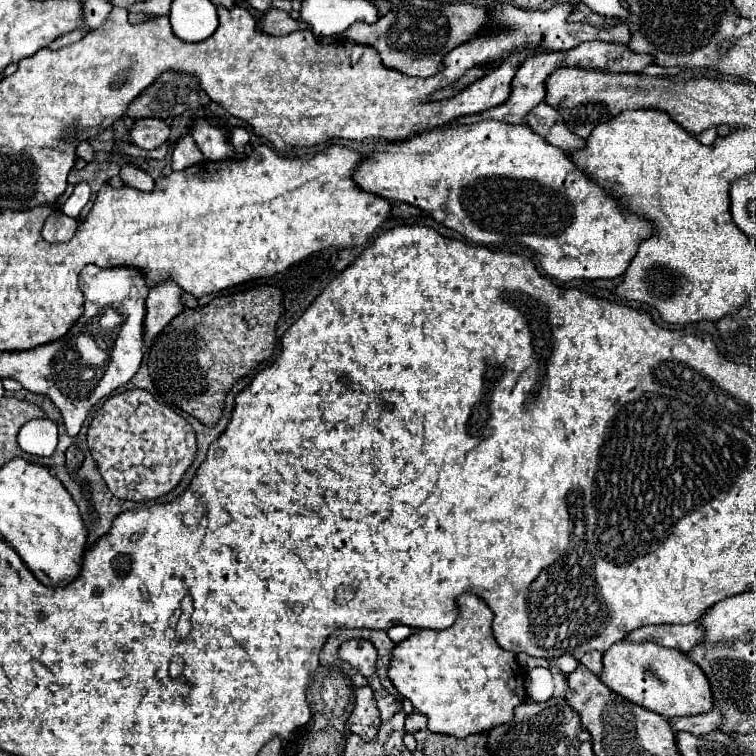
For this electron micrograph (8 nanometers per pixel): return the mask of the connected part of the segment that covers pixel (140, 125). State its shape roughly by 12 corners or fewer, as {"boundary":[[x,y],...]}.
{"boundary":[[159,118],[135,120],[131,142],[153,150],[167,142],[171,128]]}

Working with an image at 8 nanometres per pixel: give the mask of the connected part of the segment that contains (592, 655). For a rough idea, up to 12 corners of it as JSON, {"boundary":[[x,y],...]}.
{"boundary":[[587,652],[581,664],[593,674],[603,670],[603,654]]}

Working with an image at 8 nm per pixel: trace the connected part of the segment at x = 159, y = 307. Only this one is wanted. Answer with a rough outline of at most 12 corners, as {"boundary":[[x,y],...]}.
{"boundary":[[171,280],[149,290],[143,322],[155,338],[181,314],[181,288]]}

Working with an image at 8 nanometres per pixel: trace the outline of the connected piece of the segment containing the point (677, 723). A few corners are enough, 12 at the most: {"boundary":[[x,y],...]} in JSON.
{"boundary":[[723,712],[673,718],[673,730],[687,730],[695,736],[719,732]]}

